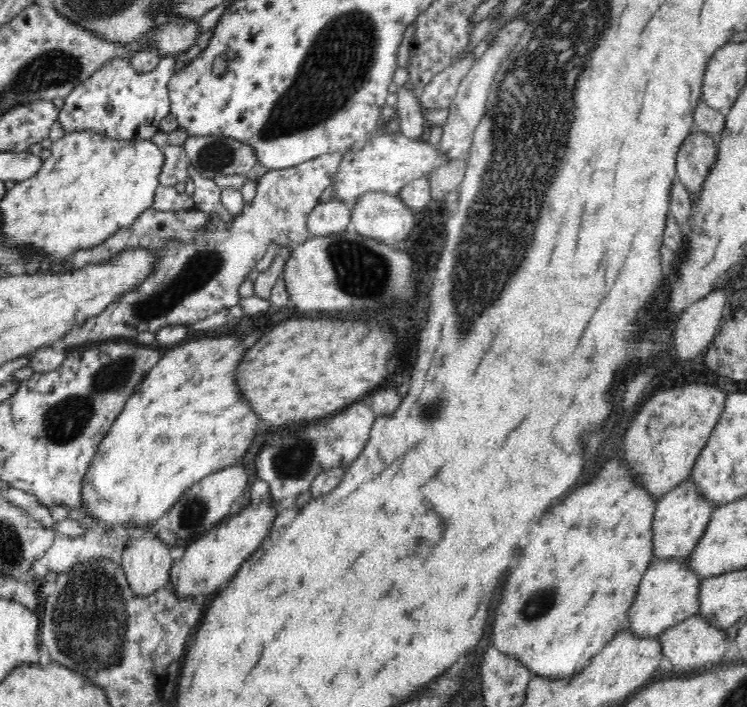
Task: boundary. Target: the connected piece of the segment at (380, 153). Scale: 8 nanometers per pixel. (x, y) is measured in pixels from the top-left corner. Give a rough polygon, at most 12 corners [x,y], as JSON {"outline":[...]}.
{"outline":[[400,132],[343,156],[331,196],[397,195],[449,158]]}

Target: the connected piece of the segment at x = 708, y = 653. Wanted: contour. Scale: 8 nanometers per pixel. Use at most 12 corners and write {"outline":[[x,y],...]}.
{"outline":[[696,613],[659,636],[678,672],[723,664],[726,630]]}

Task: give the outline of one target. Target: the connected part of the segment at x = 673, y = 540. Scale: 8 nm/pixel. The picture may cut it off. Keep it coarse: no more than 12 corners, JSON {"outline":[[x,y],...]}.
{"outline":[[688,478],[657,500],[653,558],[682,560],[716,508]]}

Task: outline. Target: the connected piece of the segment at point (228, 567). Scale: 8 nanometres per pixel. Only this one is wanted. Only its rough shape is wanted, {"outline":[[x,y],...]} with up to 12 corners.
{"outline":[[272,496],[236,510],[185,544],[173,562],[177,598],[228,581],[270,534]]}

